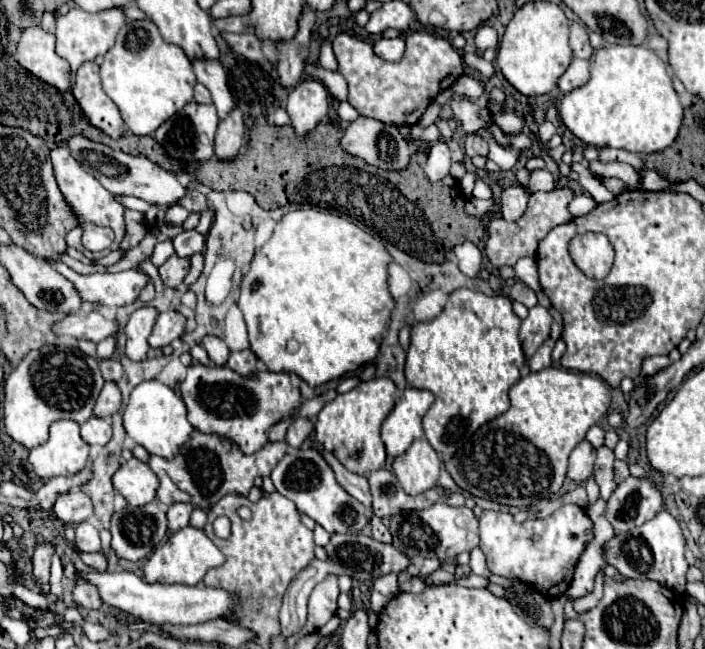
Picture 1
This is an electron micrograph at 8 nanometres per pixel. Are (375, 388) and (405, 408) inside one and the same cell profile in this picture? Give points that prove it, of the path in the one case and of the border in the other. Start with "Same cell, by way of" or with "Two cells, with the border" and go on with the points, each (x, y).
Two cells, with the border (389, 459), (381, 438), (381, 426), (388, 413), (394, 408), (396, 401), (400, 398), (401, 392)

